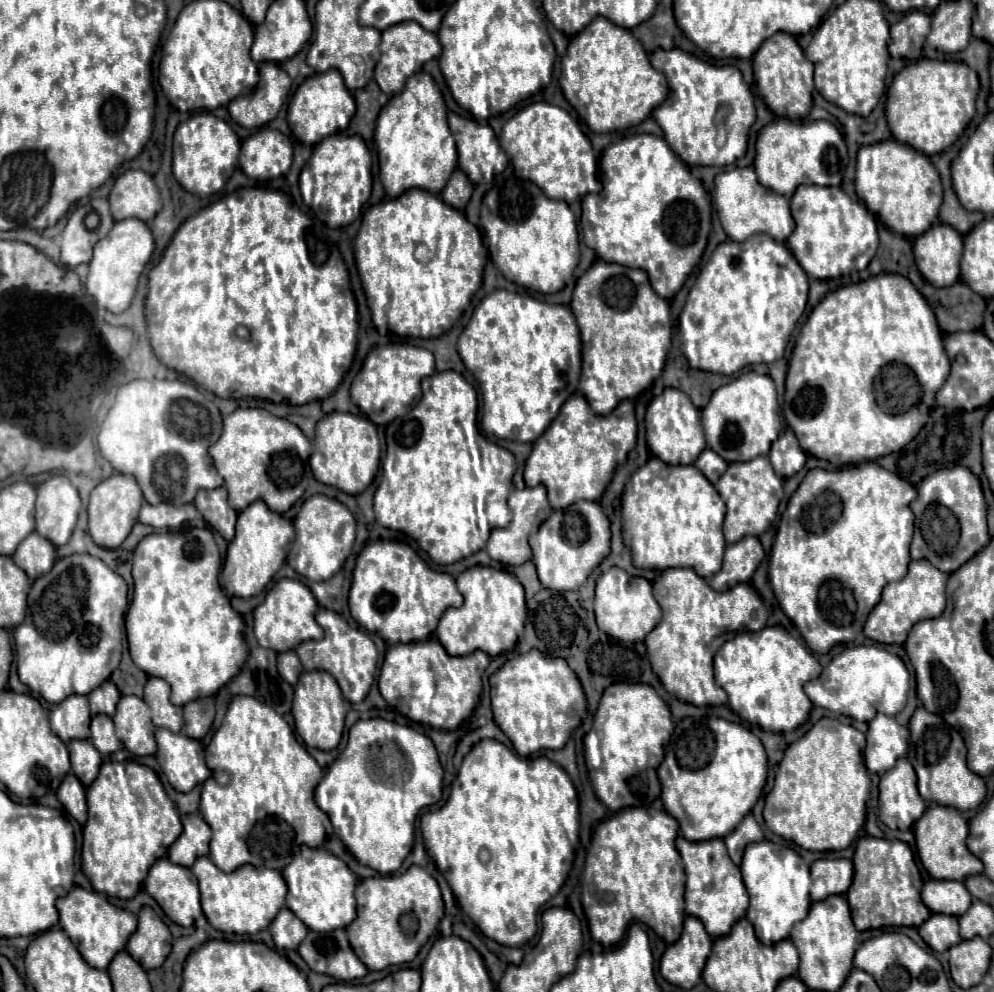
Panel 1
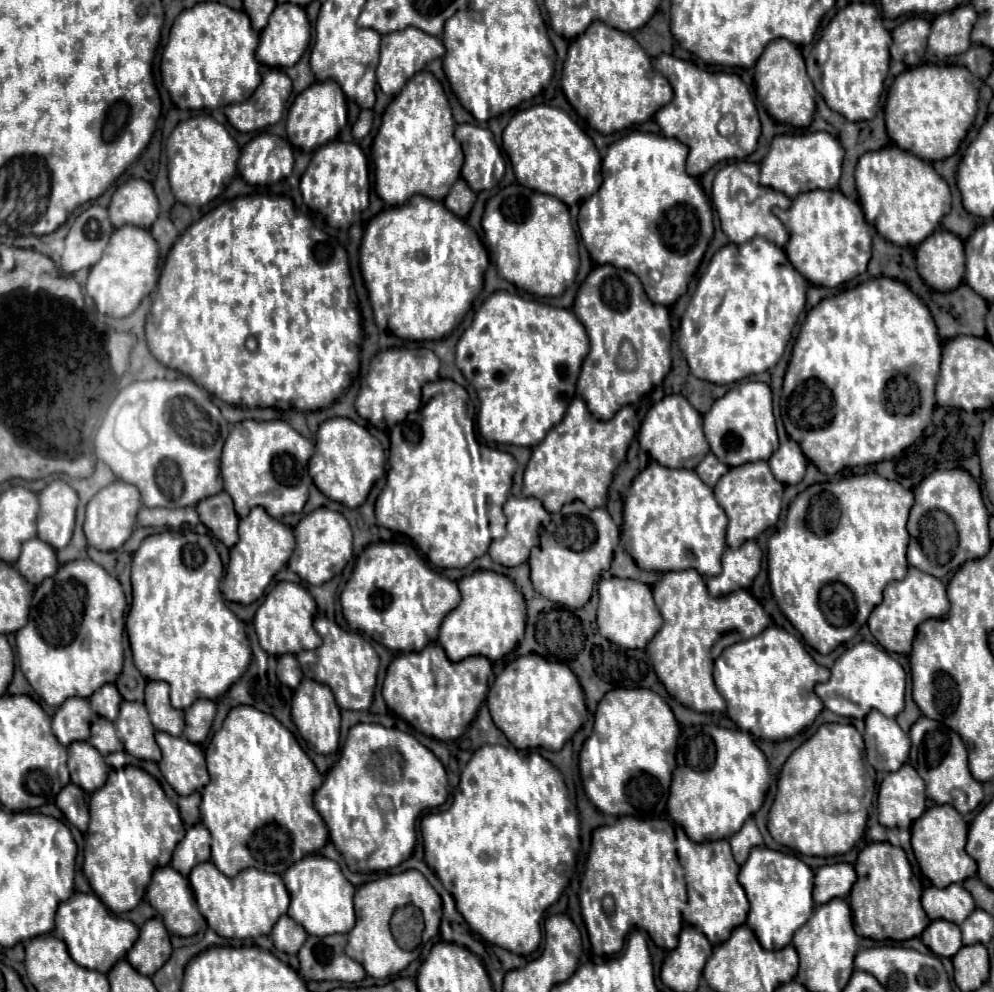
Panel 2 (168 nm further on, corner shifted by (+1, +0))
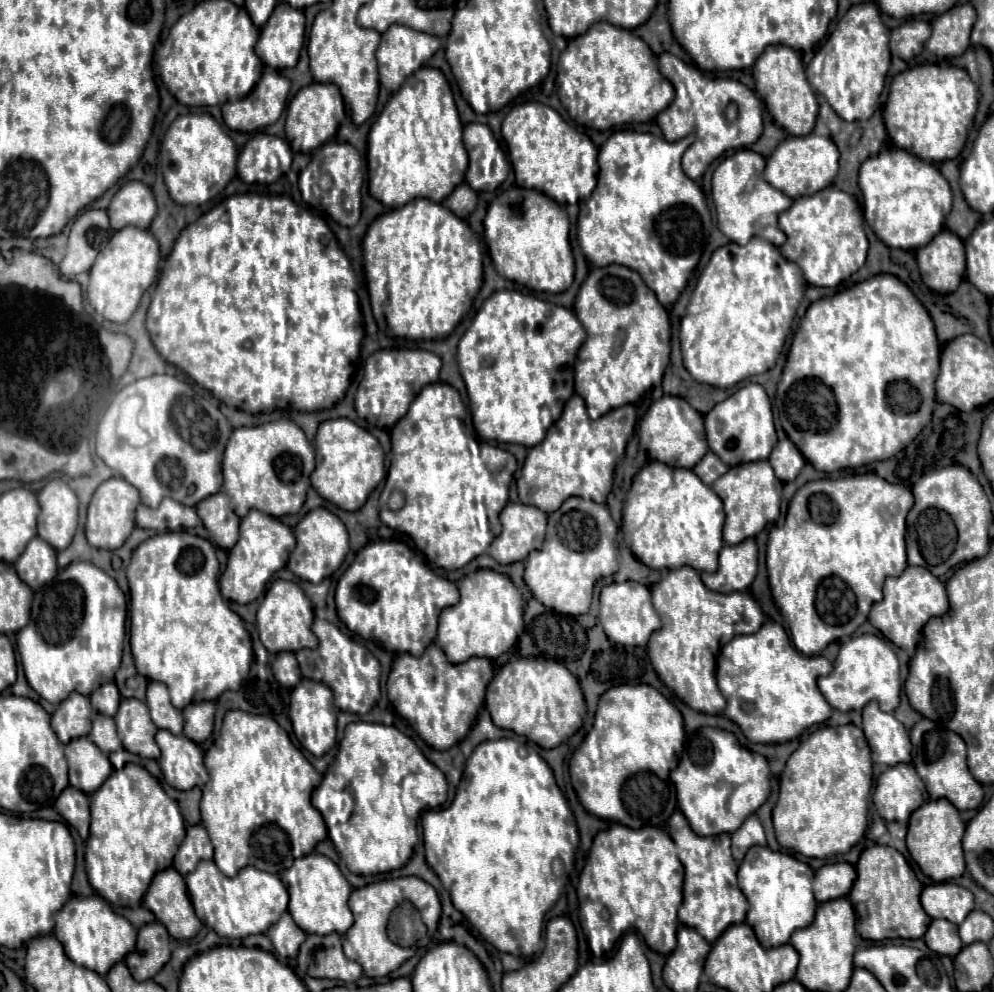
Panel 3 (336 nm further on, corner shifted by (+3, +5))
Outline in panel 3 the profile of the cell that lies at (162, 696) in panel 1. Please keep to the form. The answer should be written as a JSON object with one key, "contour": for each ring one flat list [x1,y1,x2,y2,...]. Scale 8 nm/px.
{"contour":[[150,682,148,684,148,694,146,694,146,704,150,708,152,722,160,730,168,730,172,734,182,734,182,712,172,706,168,688,162,682]]}

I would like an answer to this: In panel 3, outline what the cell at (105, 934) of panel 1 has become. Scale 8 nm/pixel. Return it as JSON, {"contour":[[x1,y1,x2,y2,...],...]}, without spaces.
{"contour":[[96,894,90,898,72,896,66,902,66,906,54,916,54,920,56,920,54,936,62,942,66,956,76,966,94,970,102,976,106,976,106,972,116,962,122,962,126,954,134,952,136,948,137,930,134,930,134,926,126,918,116,914,104,898]]}

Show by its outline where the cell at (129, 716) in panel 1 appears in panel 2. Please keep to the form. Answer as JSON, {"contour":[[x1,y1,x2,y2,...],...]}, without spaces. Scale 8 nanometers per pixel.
{"contour":[[122,701,120,713,114,721,116,735,124,743,124,749,138,757,160,761,160,747,154,741,154,727,148,719,148,711,144,703,138,701]]}

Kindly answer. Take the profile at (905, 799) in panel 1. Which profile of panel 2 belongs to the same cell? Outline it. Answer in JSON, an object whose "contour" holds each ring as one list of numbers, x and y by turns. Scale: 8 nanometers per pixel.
{"contour":[[910,763,884,777,878,791,878,819,884,827,908,829,924,809,924,781]]}

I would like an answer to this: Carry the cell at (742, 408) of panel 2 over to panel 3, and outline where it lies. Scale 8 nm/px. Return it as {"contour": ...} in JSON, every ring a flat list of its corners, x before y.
{"contour":[[748,384,740,388,736,394,716,404,712,412,706,414,706,438,708,446,722,462,728,466,738,466,756,460,768,460,770,450,776,446,776,430,772,418,770,400,760,384]]}

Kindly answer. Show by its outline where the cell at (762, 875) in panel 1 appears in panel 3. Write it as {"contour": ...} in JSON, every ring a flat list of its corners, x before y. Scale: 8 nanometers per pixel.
{"contour":[[754,846,746,852,746,858,738,870,738,888,744,892,750,904,746,924,752,926,758,942,764,948,786,944,794,930,806,928,814,920,816,900,812,894,812,878,814,872,810,866,794,856,774,852,768,846]]}

